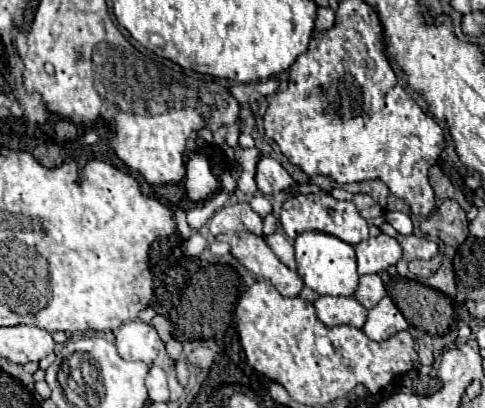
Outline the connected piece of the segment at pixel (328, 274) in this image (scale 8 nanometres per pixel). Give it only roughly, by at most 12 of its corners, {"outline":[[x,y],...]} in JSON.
{"outline":[[328,233],[294,239],[298,275],[318,295],[352,295],[352,245]]}

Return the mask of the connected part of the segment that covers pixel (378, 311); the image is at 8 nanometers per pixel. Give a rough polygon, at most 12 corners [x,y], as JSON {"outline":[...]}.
{"outline":[[384,297],[368,311],[362,331],[384,341],[408,329],[408,321]]}

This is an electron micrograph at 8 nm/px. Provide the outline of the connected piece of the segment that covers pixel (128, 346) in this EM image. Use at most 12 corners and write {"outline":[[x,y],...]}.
{"outline":[[144,321],[114,331],[122,359],[154,363],[164,343]]}

